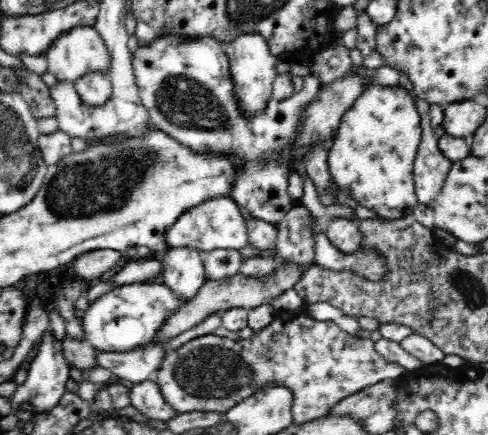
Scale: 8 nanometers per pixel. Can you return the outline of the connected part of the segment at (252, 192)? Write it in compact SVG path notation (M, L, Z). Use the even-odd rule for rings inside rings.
M163 36L157 42L153 42L147 48L139 48L132 56L133 74L135 83L139 89L139 98L147 110L150 125L164 130L169 136L178 140L181 144L193 150L212 150L212 152L224 152L228 156L234 156L240 160L240 175L234 180L232 186L232 199L245 210L253 219L263 220L269 224L279 224L279 221L289 212L296 202L291 200L287 193L289 186L289 174L291 169L287 167L289 161L279 161L279 150L293 146L293 136L297 134L297 125L300 124L300 116L304 105L311 102L317 96L317 90L321 86L321 79L312 71L305 76L305 85L298 93L293 93L291 98L277 101L273 98L267 103L267 108L261 116L255 116L246 120L235 99L231 73L229 73L229 61L225 55L223 45L213 38L200 38L182 40L176 36Z

